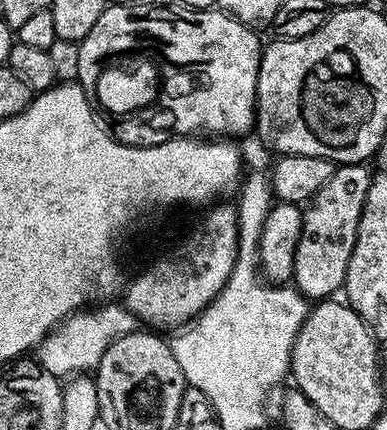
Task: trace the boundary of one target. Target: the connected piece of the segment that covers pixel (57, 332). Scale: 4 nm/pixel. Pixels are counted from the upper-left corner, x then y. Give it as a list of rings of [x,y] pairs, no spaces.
[[[99,304],[94,308],[84,308],[58,323],[50,332],[44,333],[39,345],[33,351],[34,361],[60,380],[83,376],[94,371],[99,365],[101,356],[105,356],[105,348],[109,348],[113,340],[132,334],[137,329],[137,319],[134,314],[127,311],[126,305],[111,305]]]

